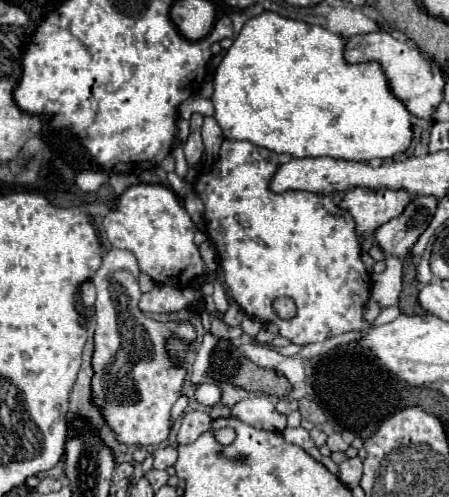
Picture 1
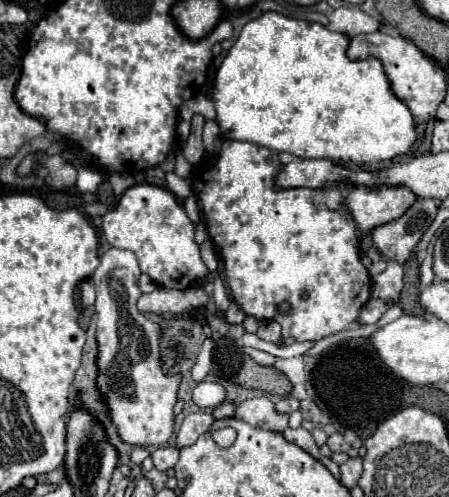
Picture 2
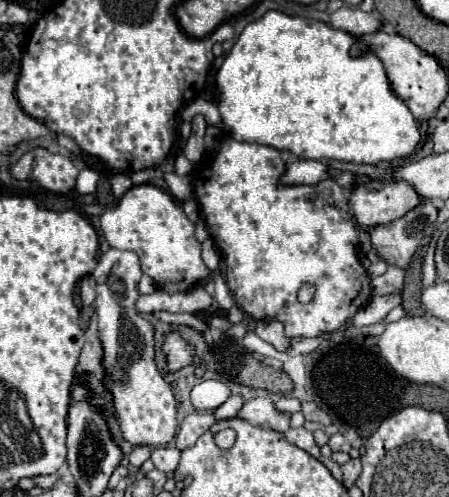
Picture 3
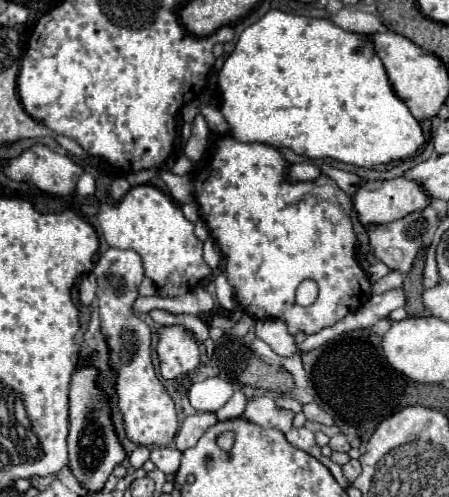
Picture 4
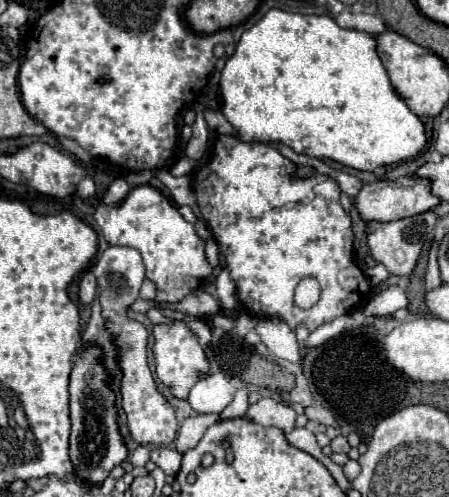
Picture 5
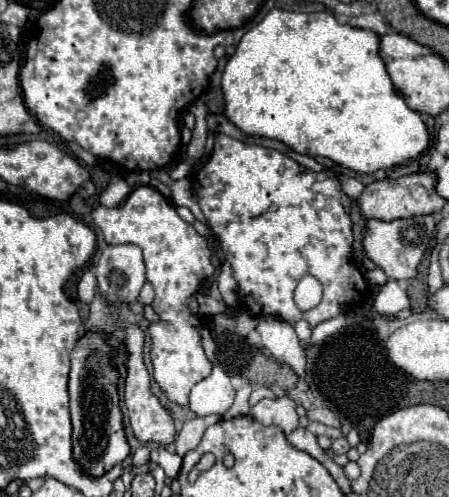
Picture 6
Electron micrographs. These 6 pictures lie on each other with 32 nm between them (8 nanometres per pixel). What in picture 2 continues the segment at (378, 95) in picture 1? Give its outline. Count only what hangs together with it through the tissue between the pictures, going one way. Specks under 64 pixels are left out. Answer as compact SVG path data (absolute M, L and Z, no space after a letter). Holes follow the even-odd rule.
M264 12L262 16L250 20L242 28L238 40L228 50L226 58L222 60L222 64L216 72L216 80L214 80L212 100L214 100L214 106L216 106L216 122L220 124L222 134L226 138L232 138L232 140L246 140L246 142L270 148L274 152L290 152L298 158L330 158L330 160L342 160L342 162L352 162L352 164L372 164L372 162L392 160L394 156L406 154L412 148L414 140L416 140L416 124L414 124L414 118L412 118L410 110L390 90L384 68L376 58L370 58L370 60L364 60L364 62L348 60L348 56L346 56L348 42L350 42L348 36L344 36L340 32L332 32L322 24L296 20L296 18L286 18L278 12Z

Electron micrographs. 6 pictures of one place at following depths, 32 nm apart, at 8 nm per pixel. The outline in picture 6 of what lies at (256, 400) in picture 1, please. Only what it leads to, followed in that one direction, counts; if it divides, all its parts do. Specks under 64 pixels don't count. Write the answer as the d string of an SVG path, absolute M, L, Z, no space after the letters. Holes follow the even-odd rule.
M280 396L276 400L264 398L256 406L250 408L248 416L258 420L264 426L278 426L284 434L290 434L298 428L298 414L296 414L296 402L288 396Z

